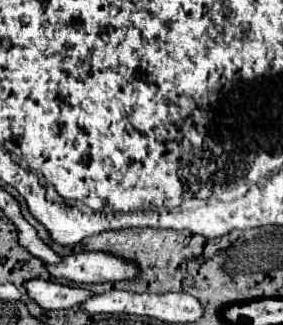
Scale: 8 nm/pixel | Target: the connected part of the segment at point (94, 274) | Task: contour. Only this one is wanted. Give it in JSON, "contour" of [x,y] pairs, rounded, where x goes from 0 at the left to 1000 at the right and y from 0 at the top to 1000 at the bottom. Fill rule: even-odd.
{"contour":[[[261,775],[219,788],[212,812],[155,806],[155,818],[191,855],[233,855],[261,874],[353,874],[488,849],[473,812],[367,775]]]}

